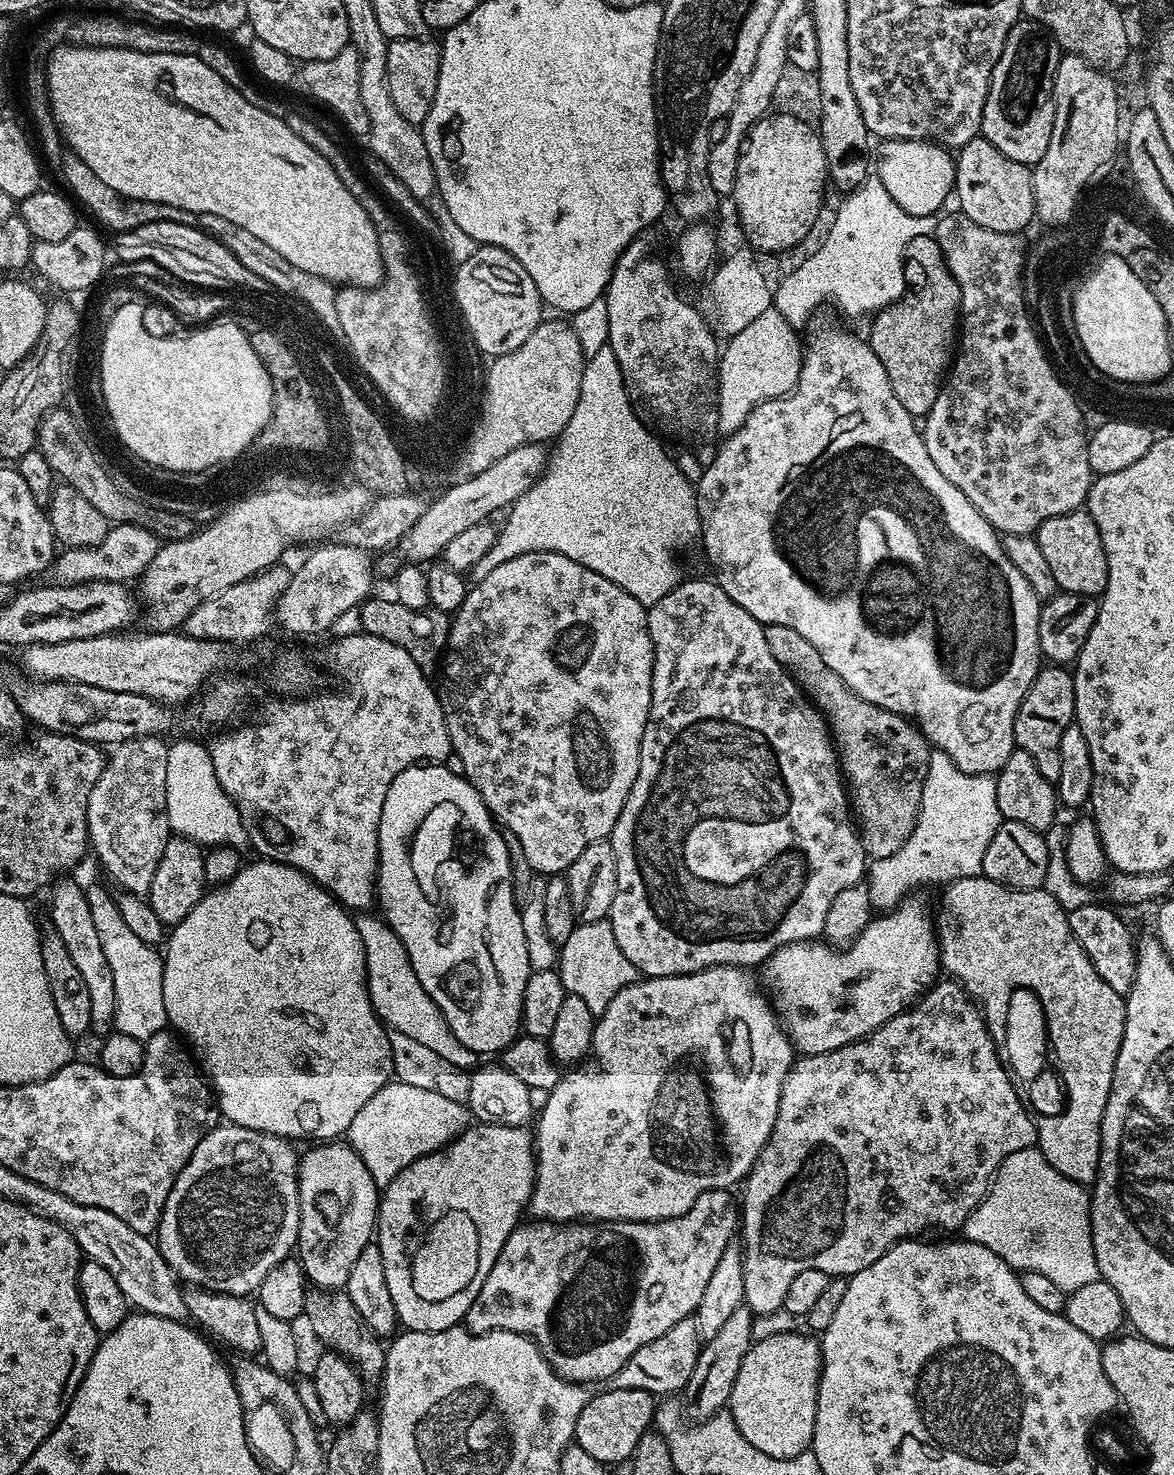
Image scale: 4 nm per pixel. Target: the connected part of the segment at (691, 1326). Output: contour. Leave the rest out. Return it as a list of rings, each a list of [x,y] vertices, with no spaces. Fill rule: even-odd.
[[[689,1318],[678,1322],[662,1338],[654,1338],[646,1346],[634,1350],[634,1354],[618,1370],[614,1378],[615,1387],[637,1388],[651,1392],[657,1398],[667,1397],[669,1394],[683,1393],[684,1387],[690,1382],[690,1374],[694,1374],[696,1359],[700,1357],[702,1341],[696,1330],[695,1319]]]

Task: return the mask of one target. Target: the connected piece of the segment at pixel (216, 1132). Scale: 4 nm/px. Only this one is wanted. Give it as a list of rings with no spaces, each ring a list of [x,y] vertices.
[[[227,1122],[217,1123],[215,1128],[204,1135],[202,1142],[198,1142],[198,1146],[194,1146],[194,1154],[190,1154],[186,1166],[182,1166],[182,1170],[166,1198],[166,1206],[160,1215],[160,1225],[154,1233],[154,1243],[160,1249],[162,1258],[185,1285],[205,1288],[208,1292],[251,1297],[259,1289],[262,1278],[266,1278],[266,1274],[270,1274],[270,1270],[274,1270],[274,1266],[278,1266],[278,1262],[289,1259],[293,1255],[299,1238],[300,1202],[297,1169],[300,1167],[301,1157],[292,1148],[295,1147],[291,1140],[284,1140],[281,1136],[271,1136],[258,1130],[246,1130],[246,1126]]]

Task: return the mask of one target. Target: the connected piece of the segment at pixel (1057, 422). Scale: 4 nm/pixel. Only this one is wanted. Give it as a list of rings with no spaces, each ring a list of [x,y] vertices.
[[[963,214],[955,215],[941,215],[937,219],[934,235],[940,244],[942,254],[946,258],[948,268],[954,274],[960,287],[962,323],[958,328],[959,351],[955,353],[952,367],[944,381],[944,387],[940,389],[934,406],[928,411],[922,424],[926,454],[930,454],[934,466],[938,466],[938,470],[942,470],[943,476],[949,482],[954,482],[954,486],[958,486],[958,490],[962,490],[962,494],[966,494],[966,498],[970,498],[974,510],[978,510],[978,514],[982,514],[982,518],[986,518],[986,522],[990,522],[990,526],[995,528],[997,533],[1004,536],[1031,536],[1038,530],[1038,526],[1042,526],[1042,522],[1046,522],[1046,518],[1058,518],[1058,514],[1075,512],[1085,507],[1094,473],[1088,461],[1086,428],[1084,432],[1084,416],[1080,413],[1082,404],[1074,395],[1071,387],[1058,375],[1057,369],[1034,327],[1030,308],[1025,303],[1023,276],[1026,244],[1024,246],[1017,233],[986,230],[986,226],[978,226],[978,222],[970,222],[970,218],[966,218]]]

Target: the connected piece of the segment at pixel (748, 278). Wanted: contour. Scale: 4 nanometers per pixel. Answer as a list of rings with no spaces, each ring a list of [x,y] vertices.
[[[748,246],[730,252],[724,262],[711,273],[709,286],[698,307],[712,331],[728,340],[749,326],[759,315],[774,304],[774,292],[760,272],[757,253]]]

